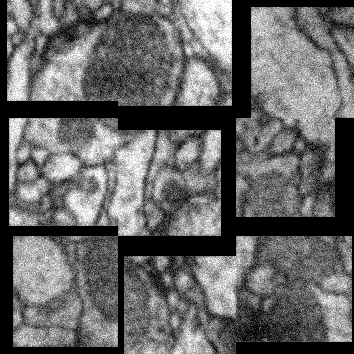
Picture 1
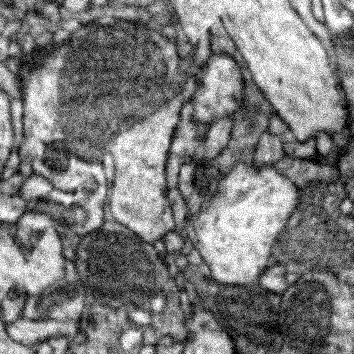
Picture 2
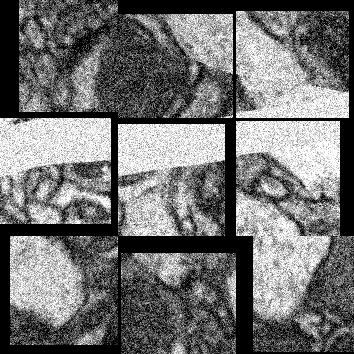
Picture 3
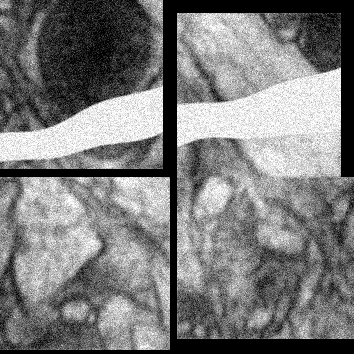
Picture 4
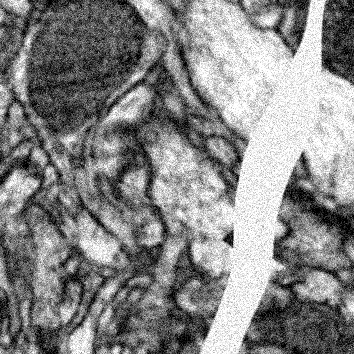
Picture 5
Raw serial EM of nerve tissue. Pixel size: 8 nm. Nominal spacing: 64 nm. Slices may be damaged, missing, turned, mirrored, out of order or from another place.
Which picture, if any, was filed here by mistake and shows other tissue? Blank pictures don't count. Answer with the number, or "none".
none

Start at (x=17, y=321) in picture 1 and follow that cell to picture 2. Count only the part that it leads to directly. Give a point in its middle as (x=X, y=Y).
(x=11, y=297)

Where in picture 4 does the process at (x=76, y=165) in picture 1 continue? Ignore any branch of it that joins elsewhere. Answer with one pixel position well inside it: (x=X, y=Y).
(x=212, y=199)

